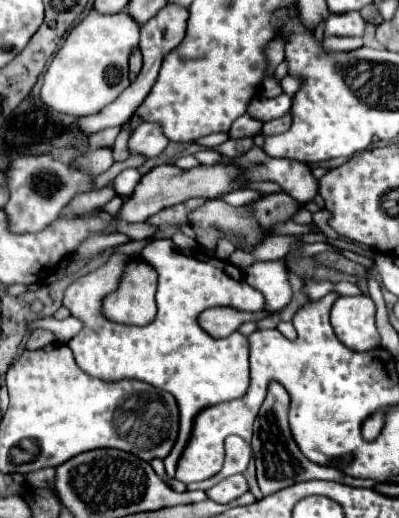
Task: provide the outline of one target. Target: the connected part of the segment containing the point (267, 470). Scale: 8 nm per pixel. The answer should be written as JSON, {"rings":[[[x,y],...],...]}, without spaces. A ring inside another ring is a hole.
{"rings":[[[270,381],[268,385],[268,395],[260,407],[260,413],[254,421],[254,437],[252,437],[252,451],[254,451],[254,461],[256,461],[256,479],[260,485],[260,491],[264,495],[276,493],[280,489],[286,489],[290,485],[296,485],[300,481],[310,481],[310,479],[324,479],[324,481],[336,481],[352,487],[376,487],[378,481],[374,479],[360,479],[360,477],[350,477],[338,469],[326,469],[322,465],[316,465],[302,457],[298,445],[292,439],[290,427],[288,427],[288,409],[290,409],[290,397],[288,391],[278,383]]]}

